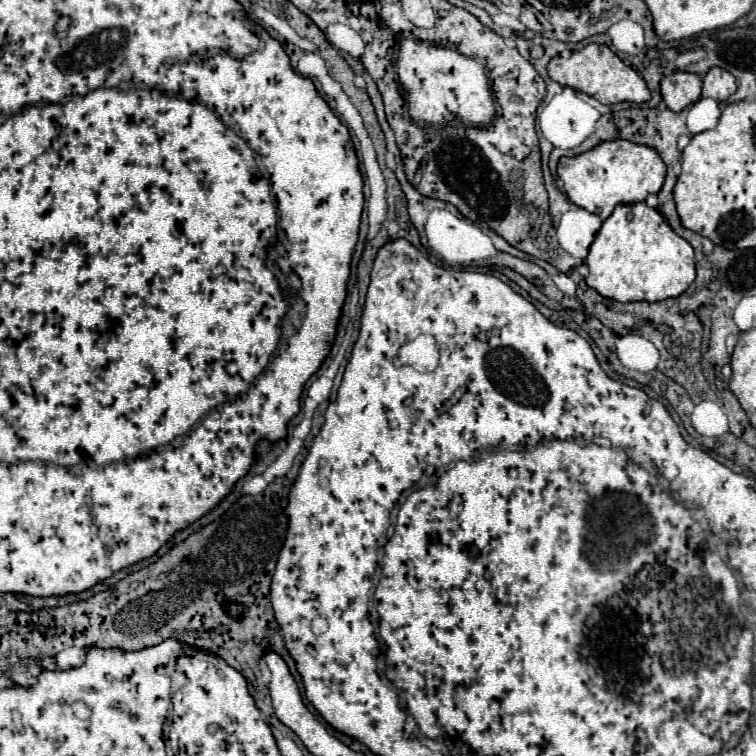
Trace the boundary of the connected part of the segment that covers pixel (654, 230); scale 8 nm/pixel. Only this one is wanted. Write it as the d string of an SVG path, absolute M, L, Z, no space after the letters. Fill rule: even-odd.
M645 203L615 207L595 235L585 264L589 267L585 283L599 295L621 303L653 303L679 297L695 279L693 247L665 223L657 209L651 209Z

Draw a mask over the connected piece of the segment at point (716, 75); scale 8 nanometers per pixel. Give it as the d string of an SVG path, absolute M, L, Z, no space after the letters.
M713 67L707 71L707 75L703 77L703 97L711 97L715 101L727 101L737 89L737 81L735 77L721 69L721 67Z

